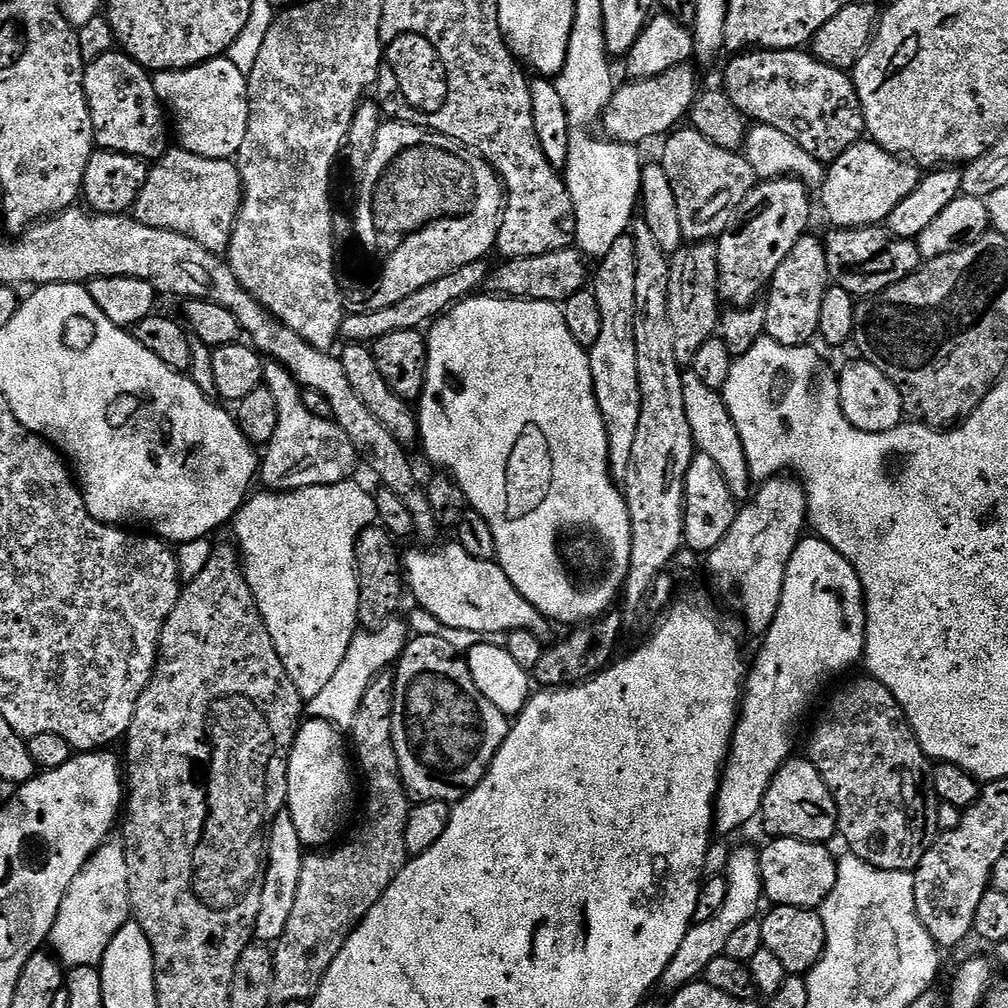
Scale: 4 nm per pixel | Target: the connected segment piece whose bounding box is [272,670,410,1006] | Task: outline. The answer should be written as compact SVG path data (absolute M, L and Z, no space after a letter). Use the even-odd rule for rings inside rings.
M388 670L375 676L370 686L366 686L366 694L362 694L362 703L358 705L358 714L354 718L354 726L350 729L350 752L354 757L354 768L359 779L360 776L364 779L364 817L361 818L349 844L344 844L333 852L316 850L304 857L302 872L298 874L298 894L294 894L294 911L290 913L290 922L286 922L286 930L282 938L276 941L272 954L272 999L277 1005L280 1003L291 1006L294 1003L311 1001L326 970L330 970L334 958L338 958L352 931L363 922L366 914L370 914L370 910L410 859L406 850L406 818L410 797L404 791L404 784L400 780L398 758L392 745L393 694L394 676Z

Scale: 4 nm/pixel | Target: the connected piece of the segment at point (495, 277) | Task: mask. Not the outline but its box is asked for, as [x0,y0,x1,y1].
[486,246,590,302]

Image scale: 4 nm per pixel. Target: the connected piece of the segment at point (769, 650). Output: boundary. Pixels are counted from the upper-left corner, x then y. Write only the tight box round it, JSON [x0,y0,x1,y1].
[714,538,868,836]

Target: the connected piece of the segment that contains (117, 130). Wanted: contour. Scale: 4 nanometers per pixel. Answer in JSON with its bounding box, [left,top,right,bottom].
[84,50,170,162]

